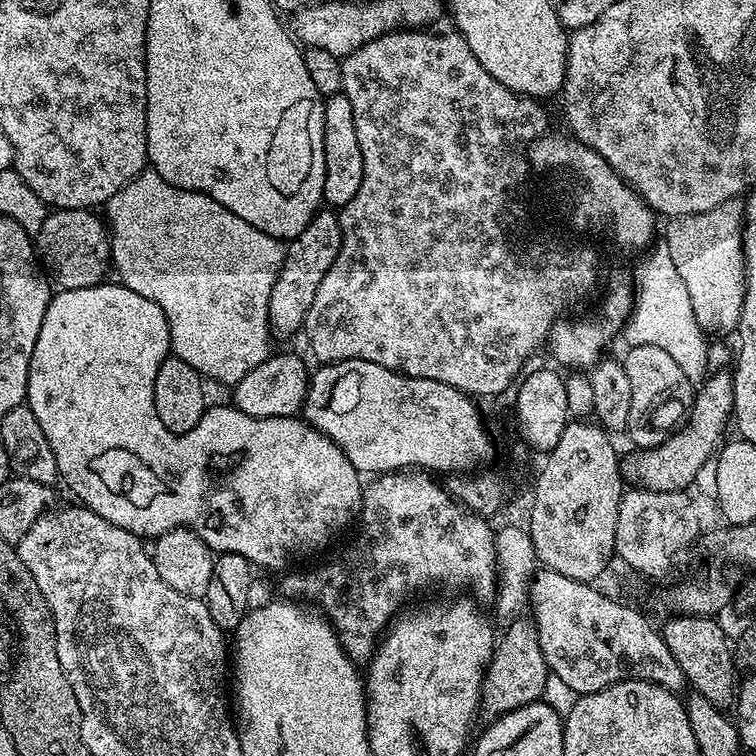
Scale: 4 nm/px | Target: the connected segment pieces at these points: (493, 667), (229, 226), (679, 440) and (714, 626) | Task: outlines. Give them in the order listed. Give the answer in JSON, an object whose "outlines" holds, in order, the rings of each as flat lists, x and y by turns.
{"outlines":[[[523,618,514,621,509,628,503,629,484,673,484,688,480,691,483,711,488,711,489,717,495,718,527,704,537,703,546,690,548,675,548,663,542,654,535,620]],[[151,170,139,172,122,191,114,194,114,198,108,200,106,211,108,211,106,220,110,225,112,241,111,267,120,275,117,276,119,283,134,290,134,294,142,294,142,298,150,298,150,302,154,302,162,310,162,314,166,314,170,342,172,343,171,355,194,366,194,370,205,381,217,380,220,384,228,384,227,386,235,386,239,380,246,378,246,374,250,374,250,370,254,370,254,366,258,366,267,358,273,351,272,340,274,341,274,333,268,322,270,290,274,290,274,282,278,278,280,267,284,265,286,255,285,245,281,241,275,240,270,234,262,234,262,230,250,226,250,222,242,222,242,218,238,218,238,214,234,214,230,210,226,210,226,206,214,202,214,198,201,192,191,192,185,188,174,186,170,182,166,182,166,178,162,178,157,172]],[[716,370,711,373,703,381,702,387,704,389,697,391,695,393,694,399,692,401,692,410,691,412,687,413,686,416,686,423,683,426,677,427,675,431,673,431,670,435,667,435,663,442,659,444,658,446,654,446,653,448,642,448,639,449,635,454,637,455,636,457,633,458,632,460,632,476,634,479,637,480,635,482,641,489,648,489,650,491,678,491,678,492,683,492,685,490,690,489,692,484,695,482,695,475,698,474,698,470,702,468,703,465,705,465,706,460,710,459,712,457,715,457,717,455,718,449,725,443,726,436,724,436,724,431,727,430,728,424,730,428,730,421,733,419,734,413,732,410,732,407,734,406,734,386,732,385,732,372,728,370]],[[672,614,669,617,664,628,662,624,662,635,670,654,674,654,678,666,682,666,685,681,715,708,731,709,738,691,738,675,736,676,738,661,734,655,733,645,730,640,728,644,728,636,718,622,719,619,711,616,681,616,679,614]]]}

